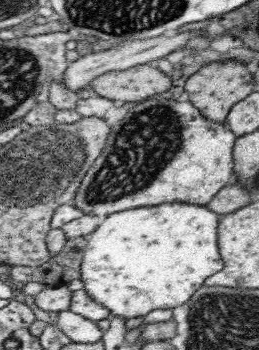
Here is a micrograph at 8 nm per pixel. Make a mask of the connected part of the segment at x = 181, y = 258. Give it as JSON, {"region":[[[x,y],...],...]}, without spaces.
{"region":[[[163,203],[152,207],[139,207],[126,211],[119,211],[104,217],[104,221],[89,234],[86,239],[86,248],[80,267],[80,280],[83,282],[83,291],[88,294],[92,302],[97,302],[102,308],[110,311],[110,318],[123,318],[124,320],[137,319],[145,317],[154,310],[175,309],[183,306],[193,298],[193,293],[199,290],[207,277],[217,274],[223,270],[223,262],[218,248],[218,228],[219,216],[215,211],[207,209],[207,206],[191,205],[191,203]]]}

